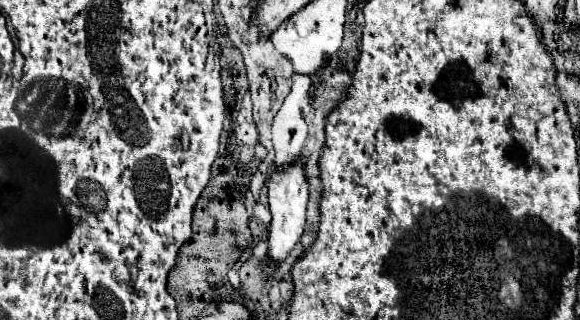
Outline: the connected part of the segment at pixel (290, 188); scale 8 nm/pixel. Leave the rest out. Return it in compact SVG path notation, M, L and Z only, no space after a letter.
M294 162L286 170L274 170L270 176L268 184L268 198L270 198L270 212L272 212L272 222L270 222L270 234L268 234L268 252L266 258L268 262L280 264L288 258L292 248L300 242L304 224L306 224L306 204L308 204L308 184L304 176L302 162Z

